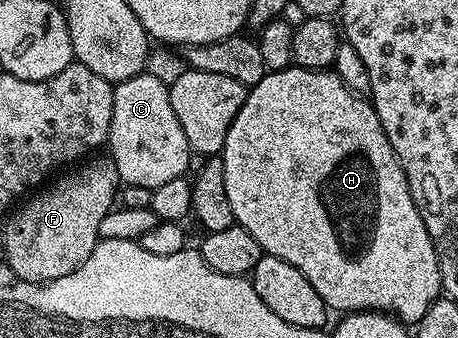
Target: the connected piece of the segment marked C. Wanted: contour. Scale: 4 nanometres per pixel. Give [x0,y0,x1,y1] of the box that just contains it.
[108,72,192,191]

